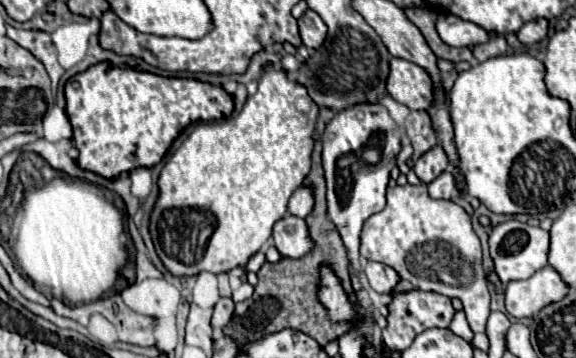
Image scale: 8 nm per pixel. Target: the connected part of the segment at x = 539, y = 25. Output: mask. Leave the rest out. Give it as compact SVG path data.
M535 18L527 24L523 24L523 28L517 32L517 36L523 44L535 44L547 36L547 28L549 28L549 22L545 18Z

